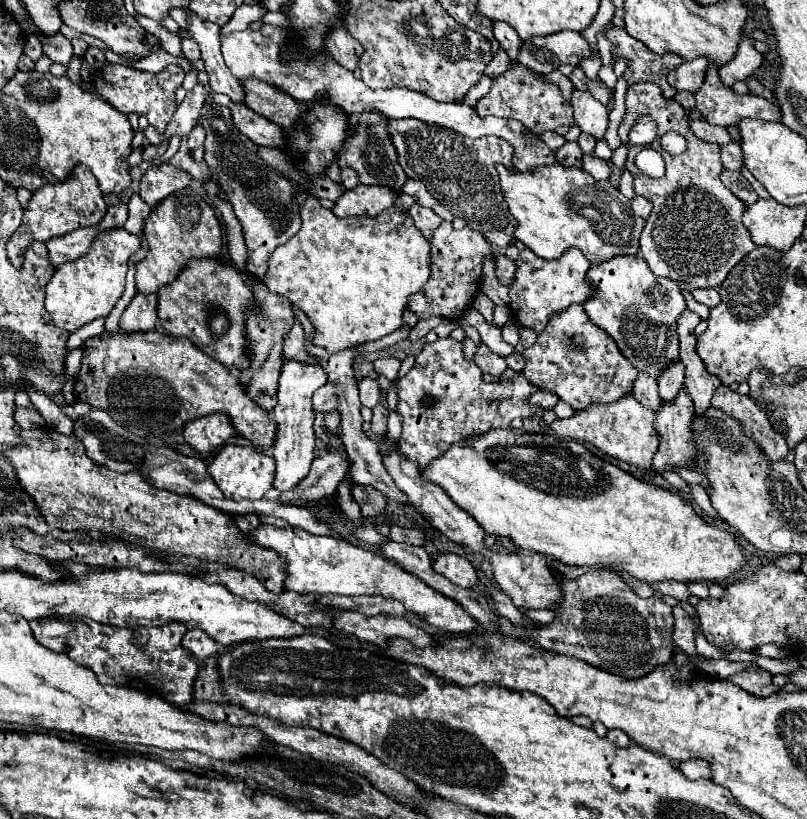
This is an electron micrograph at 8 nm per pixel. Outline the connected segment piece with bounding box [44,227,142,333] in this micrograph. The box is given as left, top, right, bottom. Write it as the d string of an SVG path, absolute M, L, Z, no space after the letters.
M124 227L104 229L100 235L96 235L92 249L84 257L60 265L54 271L50 283L46 285L46 301L44 301L46 311L50 313L54 325L72 333L98 317L106 317L112 311L114 303L124 293L128 259L132 253L138 251L140 245L142 239L134 233L128 233Z

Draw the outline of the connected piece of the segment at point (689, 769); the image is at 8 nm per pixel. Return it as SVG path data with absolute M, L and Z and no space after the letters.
M694 759L694 761L688 761L688 763L686 761L680 763L680 771L688 779L710 779L710 775L712 775L708 763L702 761L702 759Z

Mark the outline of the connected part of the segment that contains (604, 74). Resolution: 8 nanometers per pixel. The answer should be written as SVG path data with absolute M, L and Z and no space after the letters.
M612 53L612 65L610 67L602 66L598 76L603 81L603 83L610 88L611 95L614 96L615 86L617 83L617 77L613 72L613 65L618 60L618 57Z

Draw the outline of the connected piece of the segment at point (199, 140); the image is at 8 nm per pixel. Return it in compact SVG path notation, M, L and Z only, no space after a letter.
M196 125L196 127L192 129L190 137L188 137L188 147L190 147L190 151L194 151L196 147L200 147L200 145L204 143L204 137L206 137L204 127L202 127L202 125Z

